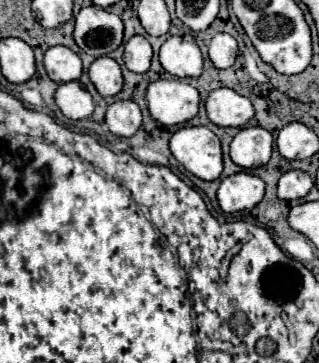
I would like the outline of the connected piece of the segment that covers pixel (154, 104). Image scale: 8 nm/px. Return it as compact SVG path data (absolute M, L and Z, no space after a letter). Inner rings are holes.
M156 80L148 86L146 102L156 122L174 126L184 124L198 114L200 94L182 80Z

